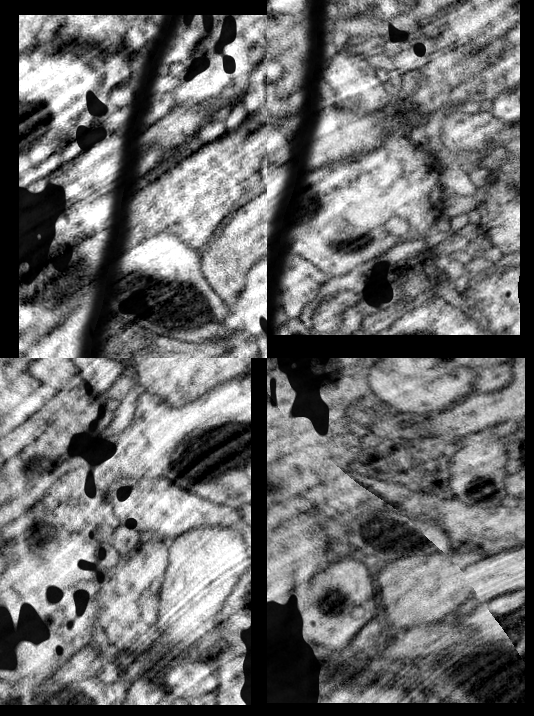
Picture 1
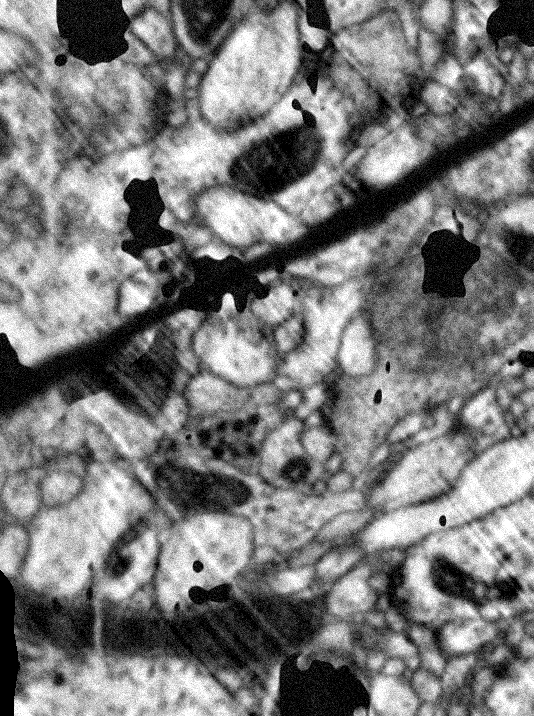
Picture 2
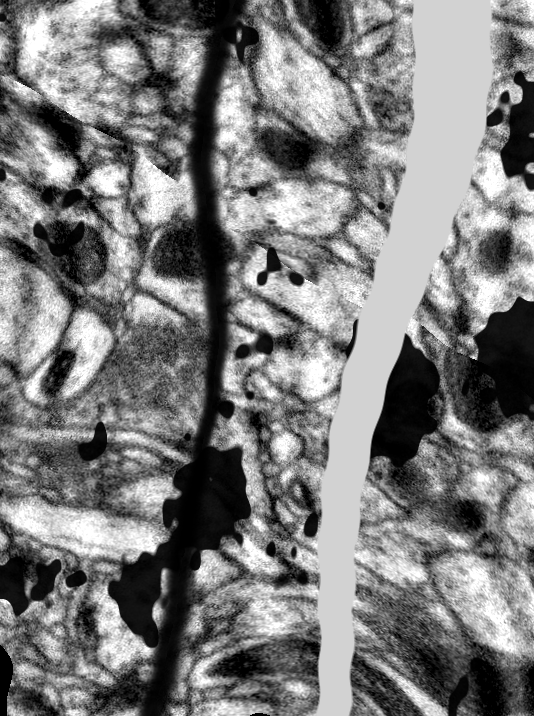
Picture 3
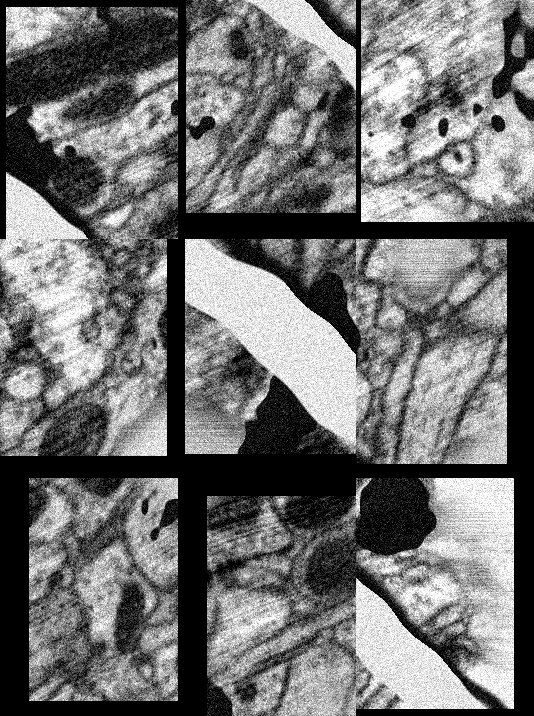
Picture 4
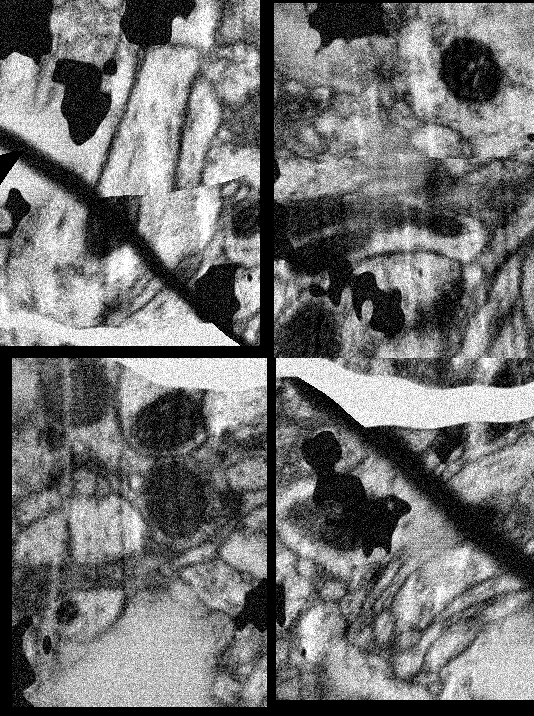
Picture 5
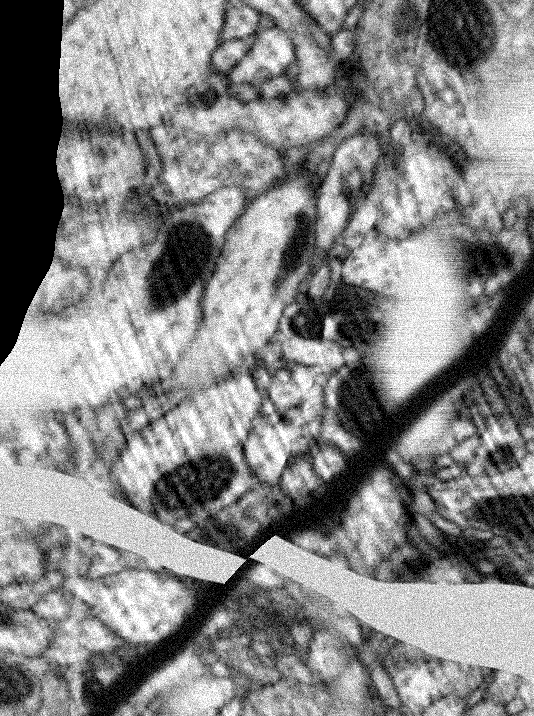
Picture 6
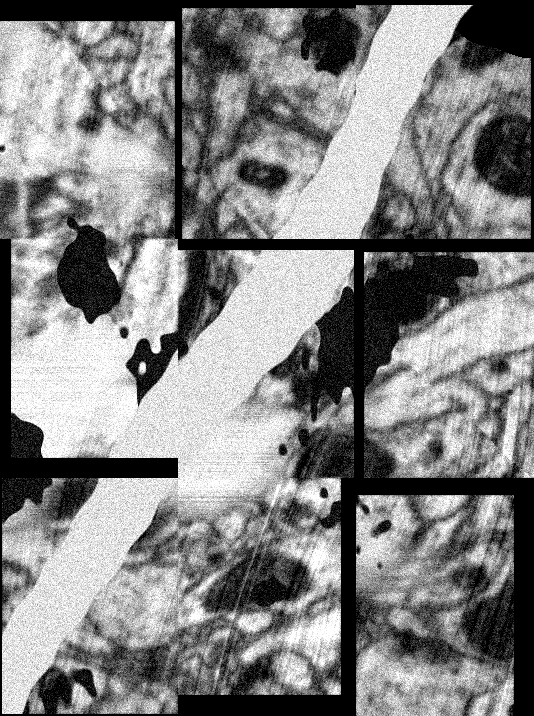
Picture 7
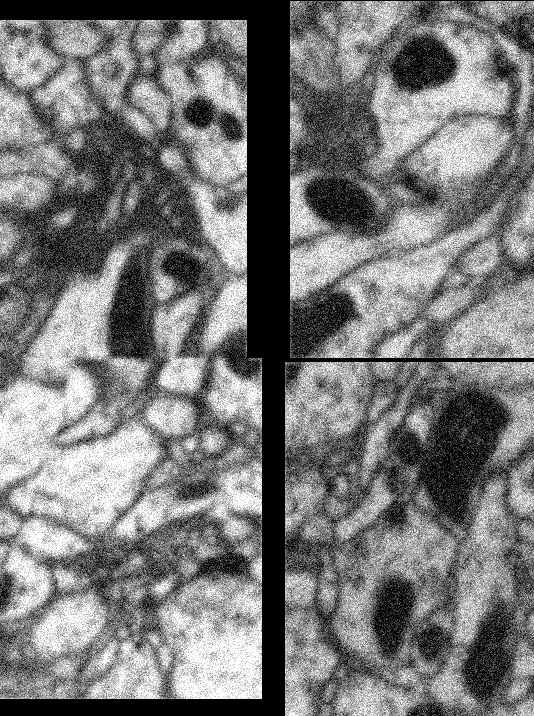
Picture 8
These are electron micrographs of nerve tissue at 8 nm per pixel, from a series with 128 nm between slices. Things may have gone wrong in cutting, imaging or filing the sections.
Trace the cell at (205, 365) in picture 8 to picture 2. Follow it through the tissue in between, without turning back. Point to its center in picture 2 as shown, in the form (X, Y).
(248, 351)

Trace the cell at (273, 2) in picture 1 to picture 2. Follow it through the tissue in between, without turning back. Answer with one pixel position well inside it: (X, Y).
(359, 356)

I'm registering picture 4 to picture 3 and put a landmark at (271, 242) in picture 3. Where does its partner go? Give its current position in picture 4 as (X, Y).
(13, 48)

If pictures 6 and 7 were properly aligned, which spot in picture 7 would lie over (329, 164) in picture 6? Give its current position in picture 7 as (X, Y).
(195, 137)

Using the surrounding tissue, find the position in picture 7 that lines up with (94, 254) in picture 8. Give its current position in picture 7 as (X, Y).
(167, 246)

